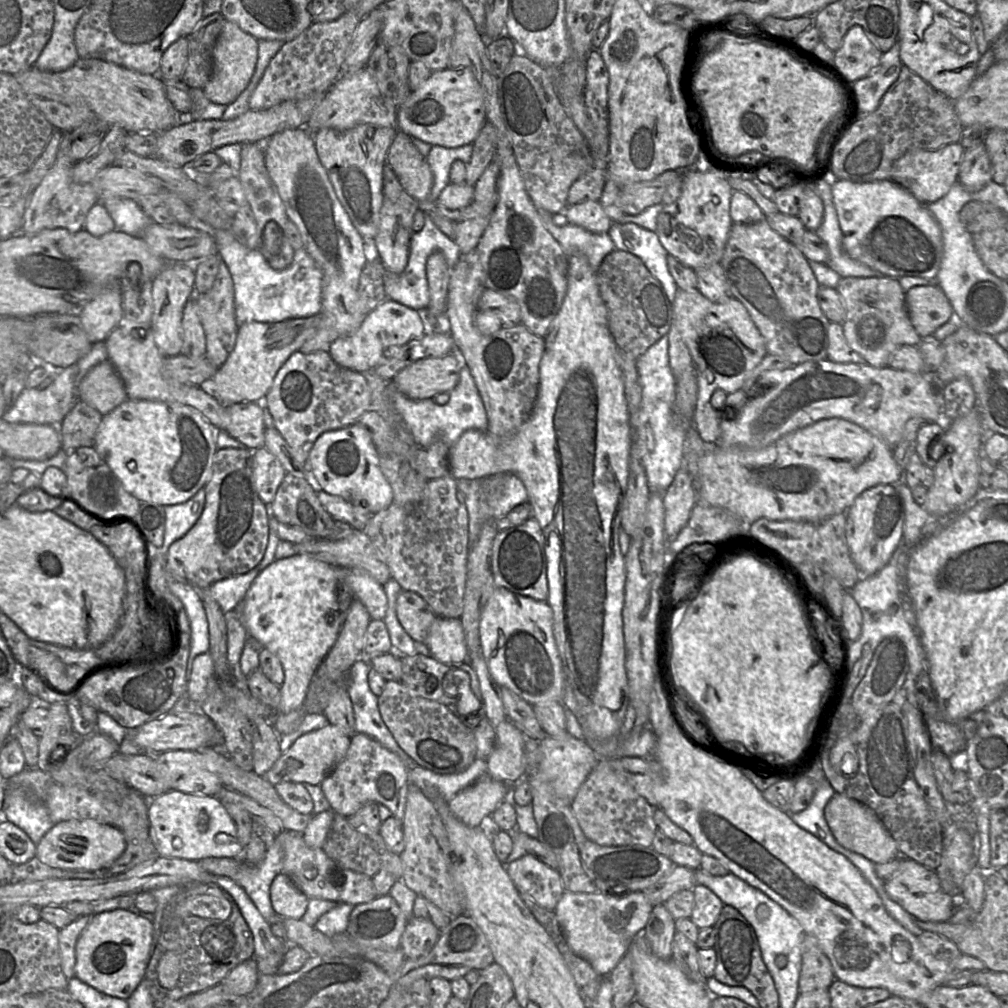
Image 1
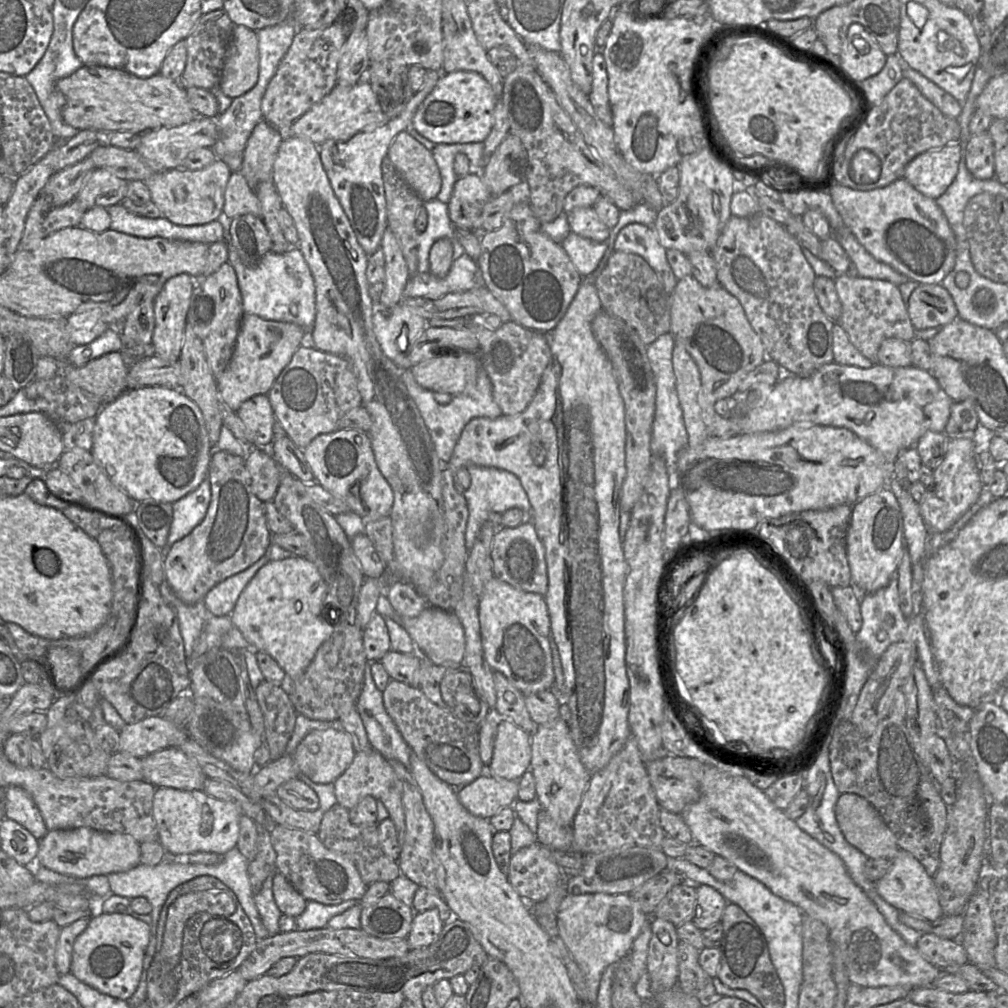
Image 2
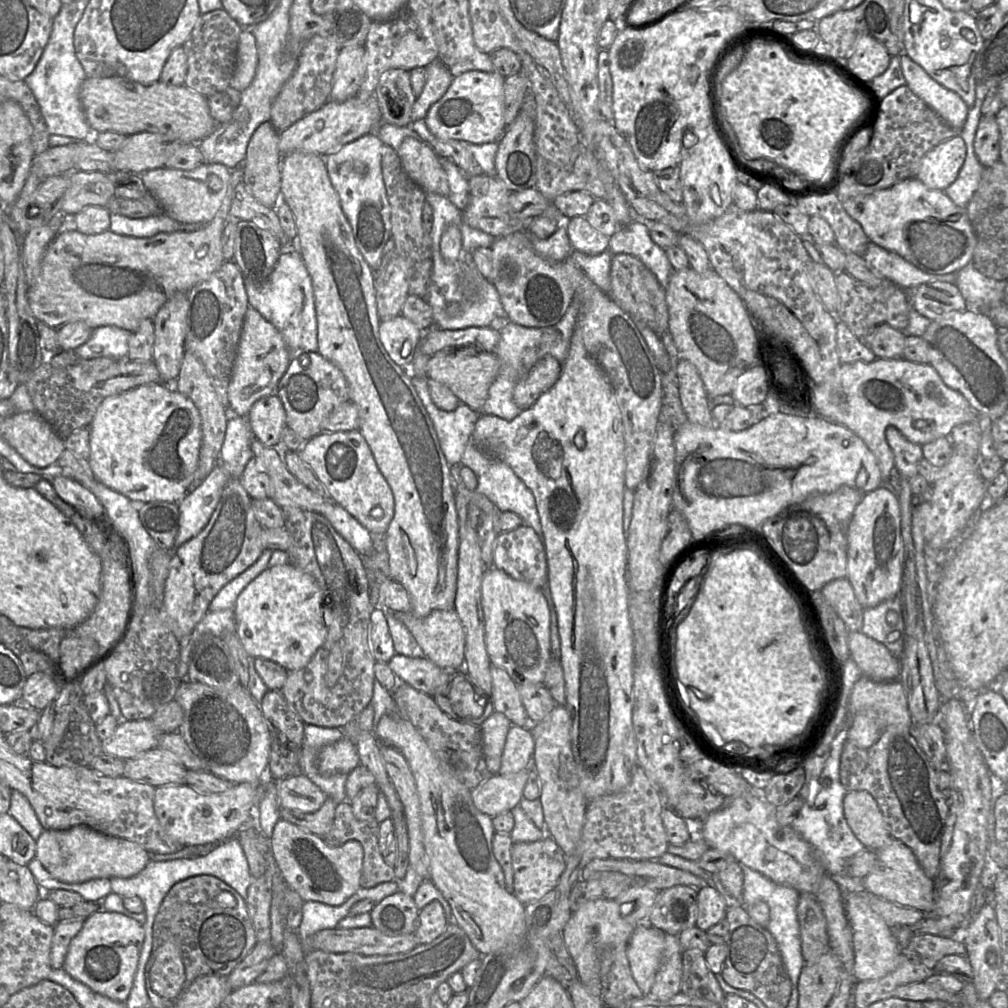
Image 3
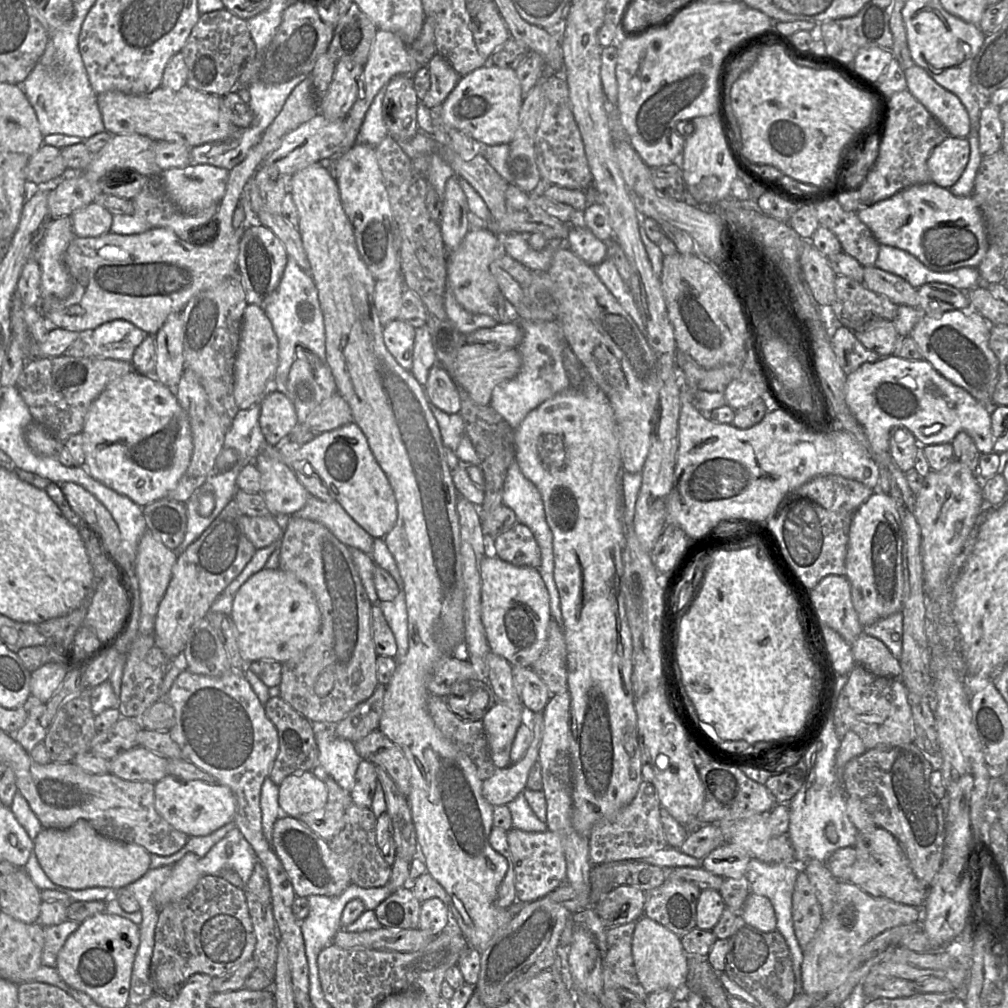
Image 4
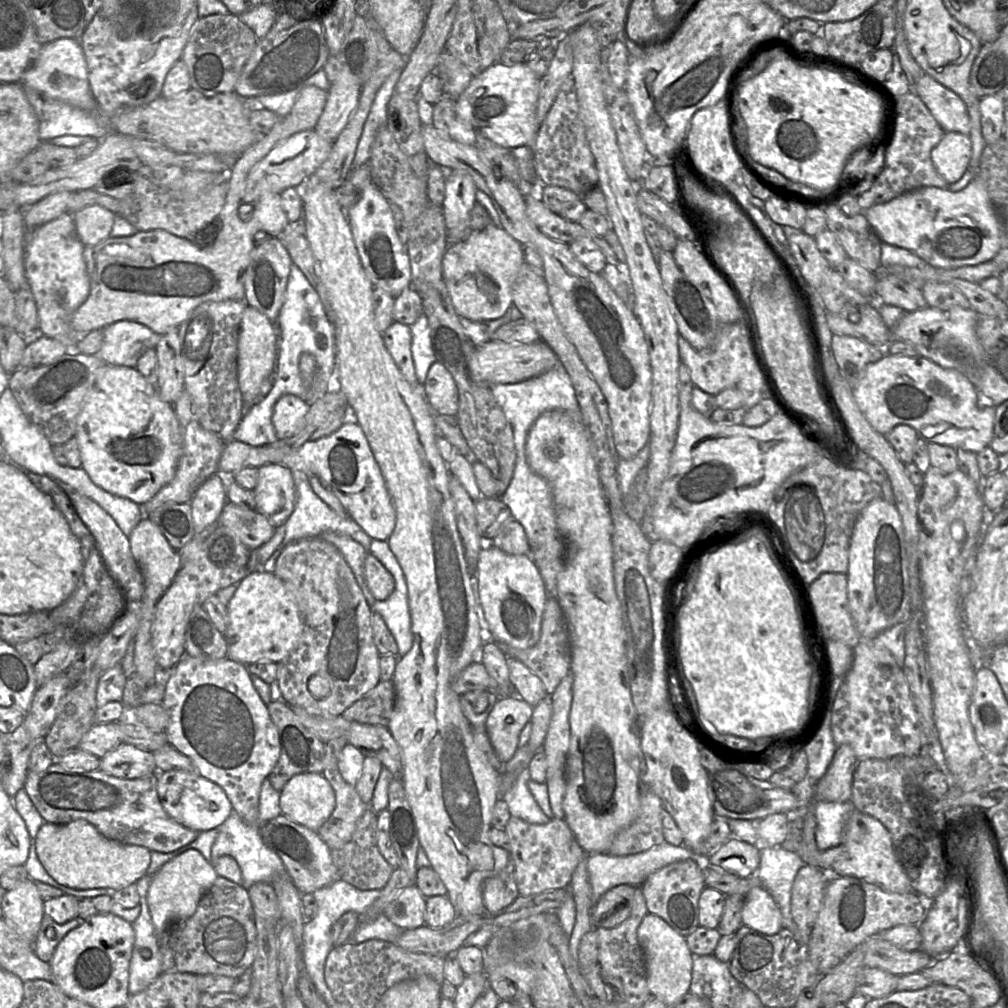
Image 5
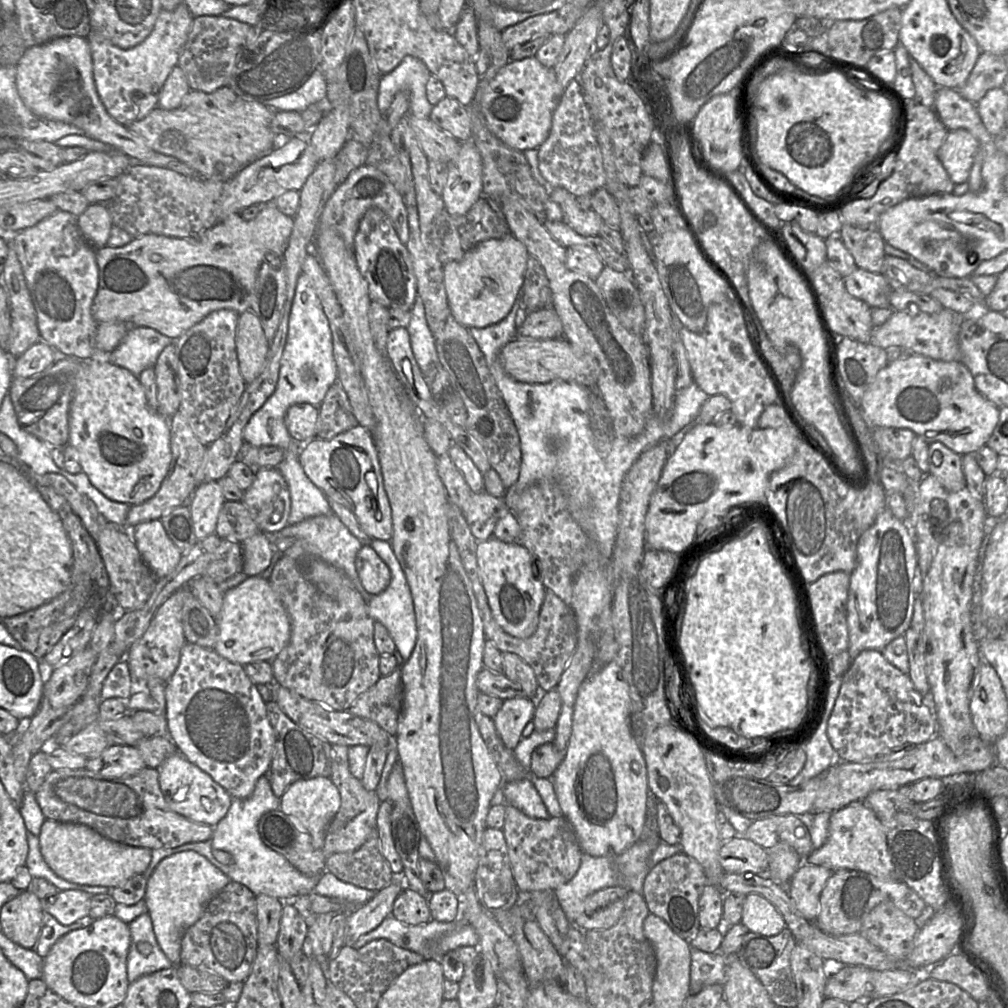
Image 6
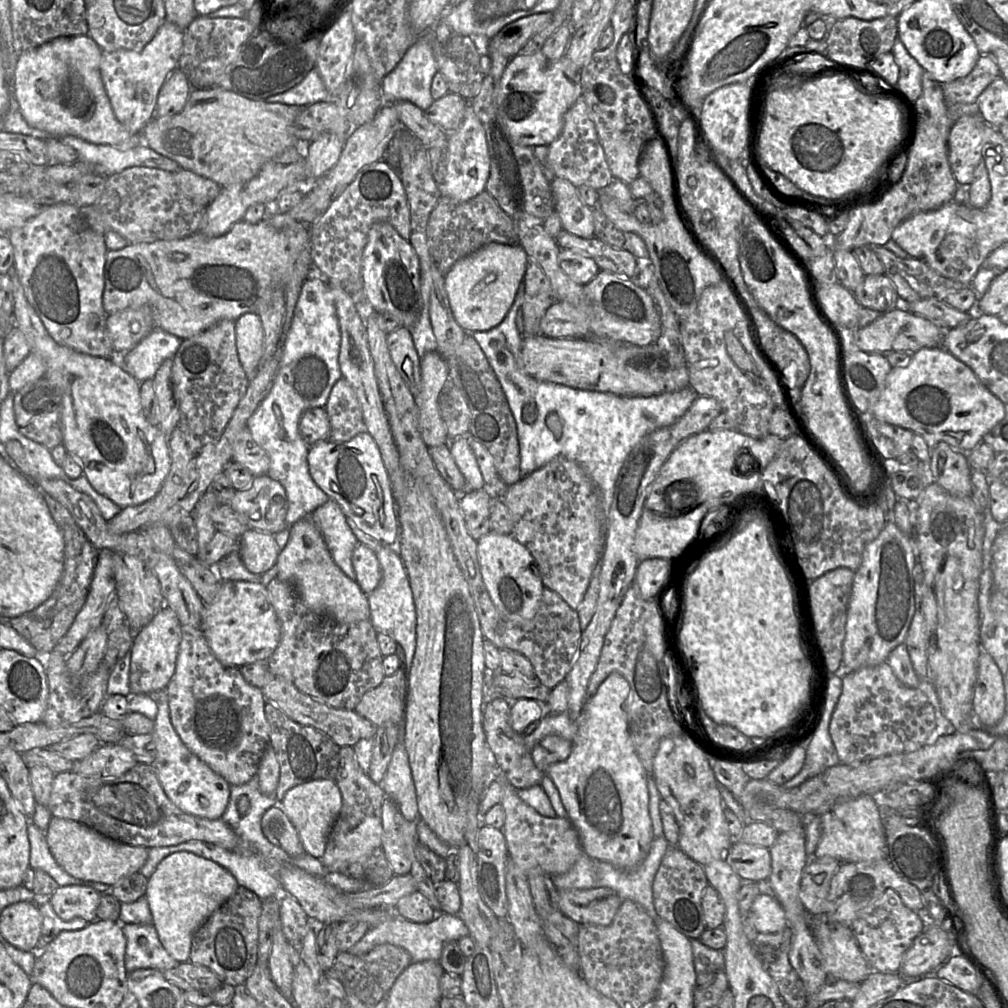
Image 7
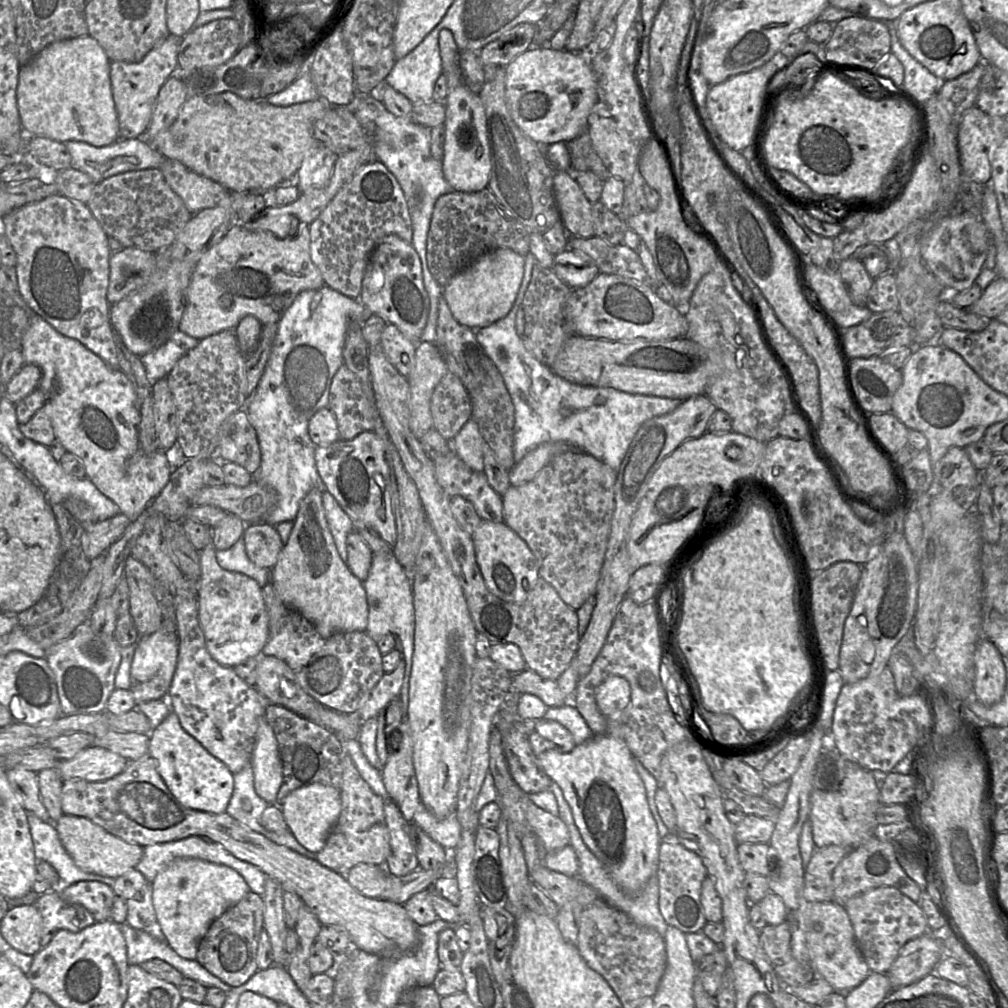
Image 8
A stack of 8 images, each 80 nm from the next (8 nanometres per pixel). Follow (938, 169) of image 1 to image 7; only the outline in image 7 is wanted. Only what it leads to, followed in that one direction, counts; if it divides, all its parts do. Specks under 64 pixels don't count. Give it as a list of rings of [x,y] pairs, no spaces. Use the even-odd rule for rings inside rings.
[[[979,114],[964,115],[952,126],[948,137],[948,161],[960,186],[969,186],[982,159],[987,122]]]

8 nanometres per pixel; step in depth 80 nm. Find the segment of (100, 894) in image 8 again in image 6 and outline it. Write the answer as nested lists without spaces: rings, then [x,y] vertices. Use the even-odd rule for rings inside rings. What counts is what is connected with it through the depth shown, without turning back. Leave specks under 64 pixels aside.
[[[60,890],[43,901],[43,909],[62,925],[70,925],[80,919],[88,919],[90,895],[81,890]]]

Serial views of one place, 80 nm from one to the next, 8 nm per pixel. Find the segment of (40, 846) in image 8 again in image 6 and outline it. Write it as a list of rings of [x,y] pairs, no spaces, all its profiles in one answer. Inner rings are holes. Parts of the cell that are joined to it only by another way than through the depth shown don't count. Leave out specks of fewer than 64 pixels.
[[[27,833],[28,840],[28,856],[25,862],[25,867],[33,878],[44,878],[58,890],[81,890],[90,895],[108,894],[112,888],[106,886],[89,886],[68,882],[58,877],[51,868],[47,865],[40,852],[39,838],[32,833]]]

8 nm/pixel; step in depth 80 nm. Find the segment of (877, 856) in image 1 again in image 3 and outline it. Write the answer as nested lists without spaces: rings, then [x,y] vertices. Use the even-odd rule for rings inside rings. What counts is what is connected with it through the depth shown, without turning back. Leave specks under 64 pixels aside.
[[[848,791],[843,799],[845,819],[866,849],[878,850],[892,841],[892,836],[875,799],[866,791]]]

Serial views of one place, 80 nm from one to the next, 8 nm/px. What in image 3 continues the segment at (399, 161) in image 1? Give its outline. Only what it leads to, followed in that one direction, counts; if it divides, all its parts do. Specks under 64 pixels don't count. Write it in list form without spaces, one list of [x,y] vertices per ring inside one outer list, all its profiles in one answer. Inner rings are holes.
[[[406,137],[396,150],[402,167],[409,178],[427,194],[448,197],[448,180],[440,157],[433,148],[413,137]]]

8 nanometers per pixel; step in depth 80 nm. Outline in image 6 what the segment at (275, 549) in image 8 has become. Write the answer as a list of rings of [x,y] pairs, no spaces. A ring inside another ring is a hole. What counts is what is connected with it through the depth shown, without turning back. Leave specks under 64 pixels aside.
[[[258,532],[241,543],[243,572],[247,576],[258,576],[271,563],[275,546],[264,532]]]

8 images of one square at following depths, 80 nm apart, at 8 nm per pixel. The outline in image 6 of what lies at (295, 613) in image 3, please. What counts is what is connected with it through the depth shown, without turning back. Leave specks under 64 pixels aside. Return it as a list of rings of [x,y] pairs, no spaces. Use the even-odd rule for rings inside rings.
[[[248,576],[223,594],[223,605],[216,623],[218,637],[214,650],[228,661],[240,665],[271,661],[287,645],[291,635],[287,611],[270,581],[261,576]]]

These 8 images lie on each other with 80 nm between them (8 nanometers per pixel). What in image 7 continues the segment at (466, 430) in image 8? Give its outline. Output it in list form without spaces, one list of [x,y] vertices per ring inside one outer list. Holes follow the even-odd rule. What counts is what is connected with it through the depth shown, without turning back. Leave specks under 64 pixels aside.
[[[465,435],[453,438],[450,441],[450,452],[467,482],[468,489],[482,490],[485,482],[470,447],[469,437]]]

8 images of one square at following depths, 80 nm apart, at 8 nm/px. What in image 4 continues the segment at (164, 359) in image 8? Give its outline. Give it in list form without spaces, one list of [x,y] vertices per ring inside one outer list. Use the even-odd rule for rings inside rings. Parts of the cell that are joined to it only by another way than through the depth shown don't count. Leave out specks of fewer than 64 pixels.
[[[115,319],[91,331],[80,333],[86,342],[87,357],[132,361],[136,347],[148,335],[132,323]]]

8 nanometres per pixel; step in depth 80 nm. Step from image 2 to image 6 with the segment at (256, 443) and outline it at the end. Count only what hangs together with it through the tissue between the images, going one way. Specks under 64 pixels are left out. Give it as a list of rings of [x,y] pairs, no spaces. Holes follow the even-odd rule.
[[[307,403],[292,405],[286,412],[285,425],[291,437],[300,443],[315,438],[319,410]]]

